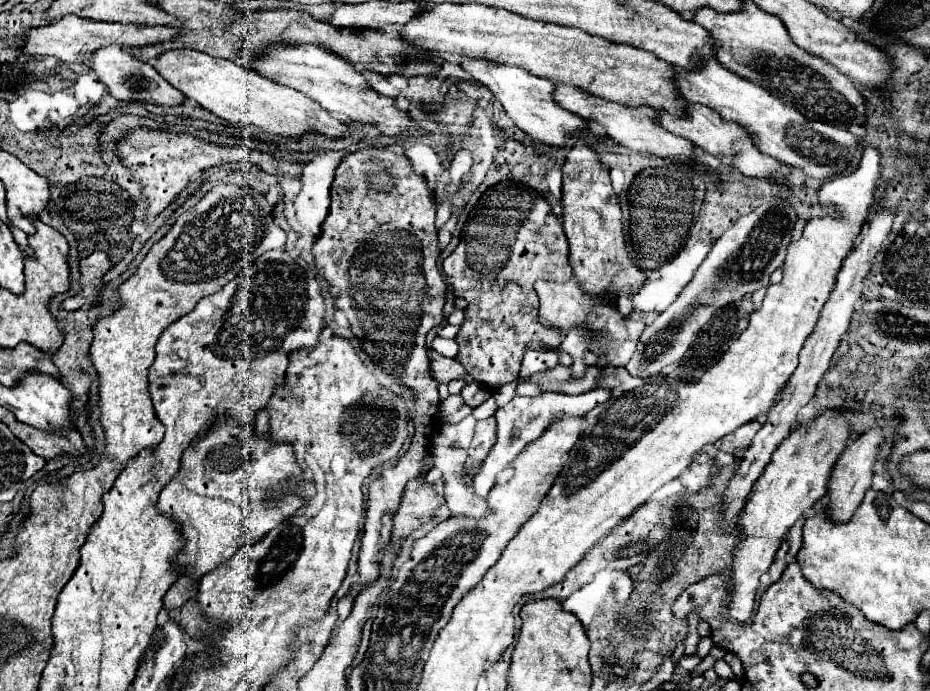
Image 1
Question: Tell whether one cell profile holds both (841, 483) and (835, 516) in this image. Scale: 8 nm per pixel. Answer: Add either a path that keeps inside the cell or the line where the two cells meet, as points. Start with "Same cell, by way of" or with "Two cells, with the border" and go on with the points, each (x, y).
Same cell, by way of (838, 500)

